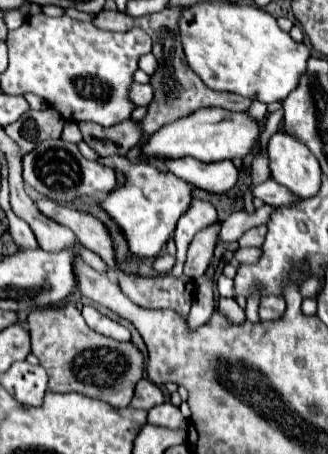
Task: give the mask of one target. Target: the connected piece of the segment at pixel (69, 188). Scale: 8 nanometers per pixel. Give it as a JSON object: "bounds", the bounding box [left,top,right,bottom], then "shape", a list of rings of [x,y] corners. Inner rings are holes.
{"bounds":[23,140,115,202],"shape":[[[45,140],[37,144],[35,150],[23,156],[23,180],[33,186],[39,194],[55,202],[71,202],[77,196],[95,196],[107,194],[115,188],[115,172],[109,166],[103,166],[95,160],[87,160],[77,144],[65,140]]]}

